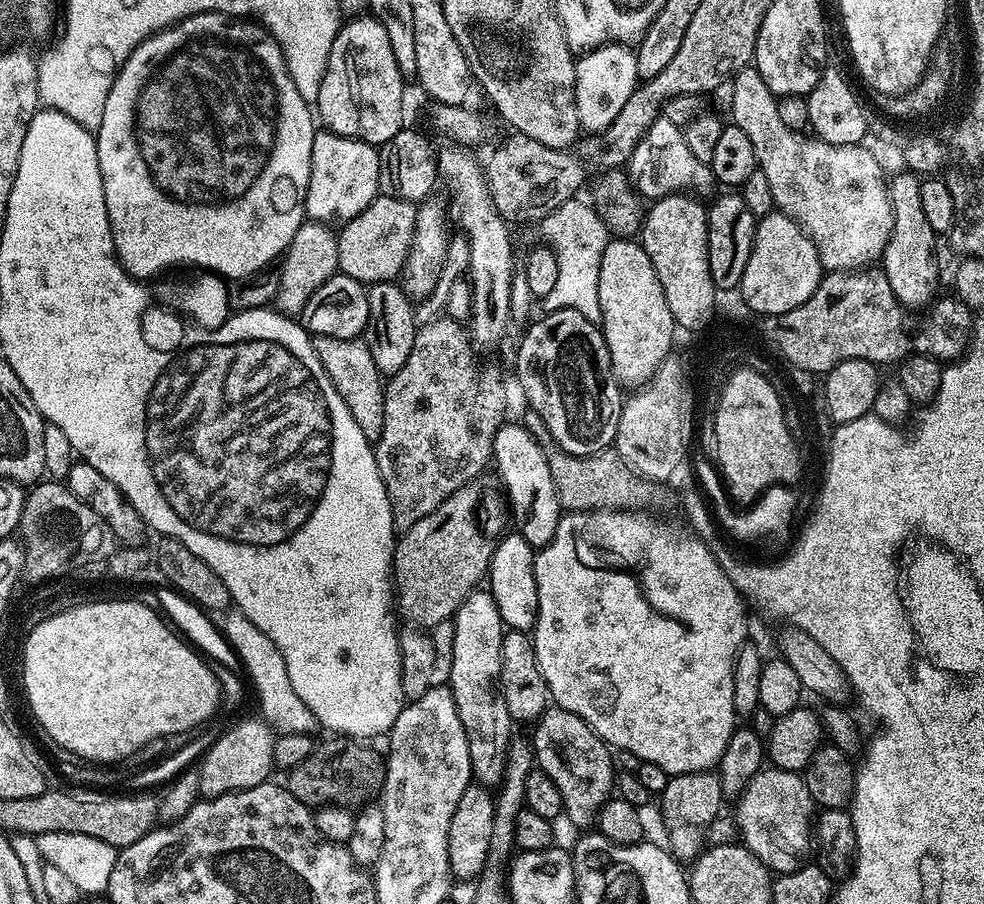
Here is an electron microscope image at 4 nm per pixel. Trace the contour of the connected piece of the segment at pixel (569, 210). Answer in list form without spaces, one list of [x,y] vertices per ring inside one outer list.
[[[573,198],[562,202],[548,217],[540,221],[538,229],[544,235],[543,243],[551,248],[558,260],[558,282],[550,294],[542,298],[543,307],[549,312],[559,308],[573,308],[590,322],[599,325],[600,303],[598,302],[598,266],[602,266],[602,250],[610,239],[608,228],[591,203]]]

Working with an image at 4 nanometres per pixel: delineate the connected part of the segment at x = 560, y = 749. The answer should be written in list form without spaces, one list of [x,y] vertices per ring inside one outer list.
[[[550,706],[540,715],[540,719],[535,721],[532,730],[530,743],[534,753],[535,767],[540,768],[546,774],[550,774],[550,779],[554,781],[554,786],[558,786],[558,794],[562,794],[562,802],[564,803],[563,815],[566,820],[568,816],[569,822],[574,827],[584,828],[580,830],[591,829],[597,823],[600,808],[603,807],[614,792],[613,749],[605,744],[603,738],[585,720],[578,718],[578,714],[574,714],[565,708]]]

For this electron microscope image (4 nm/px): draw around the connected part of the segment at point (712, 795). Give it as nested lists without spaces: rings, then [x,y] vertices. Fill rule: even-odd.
[[[715,771],[678,774],[669,779],[664,792],[659,793],[658,800],[660,812],[664,815],[664,828],[668,831],[666,847],[677,860],[692,862],[704,851],[707,828],[721,811],[720,800],[724,799],[720,778]]]

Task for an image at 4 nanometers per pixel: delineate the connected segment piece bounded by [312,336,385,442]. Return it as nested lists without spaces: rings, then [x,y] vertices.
[[[317,336],[312,341],[314,350],[342,402],[350,410],[354,422],[358,422],[358,430],[366,434],[370,442],[379,440],[384,425],[384,386],[382,373],[378,366],[374,366],[374,358],[370,355],[370,350],[363,339],[357,338],[326,338]]]

